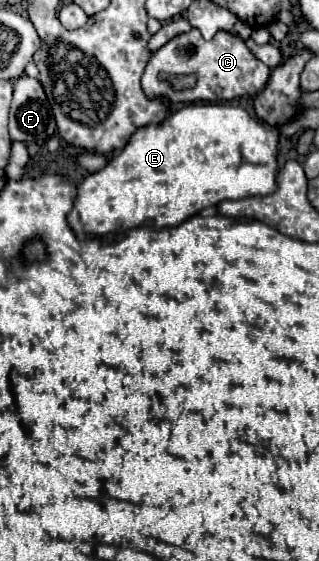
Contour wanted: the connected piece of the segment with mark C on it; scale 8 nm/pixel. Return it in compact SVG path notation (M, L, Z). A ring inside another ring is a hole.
M190 29L188 33L182 33L162 45L152 59L146 65L144 77L142 77L142 89L148 97L166 97L170 101L178 103L192 103L198 99L204 101L220 101L220 99L236 99L244 95L256 95L266 87L266 81L270 77L270 67L258 61L250 49L244 45L240 37L234 33L216 33L212 41L206 41L198 29ZM168 73L174 77L186 77L194 75L196 85L192 89L178 91L168 81L160 81L160 75Z

